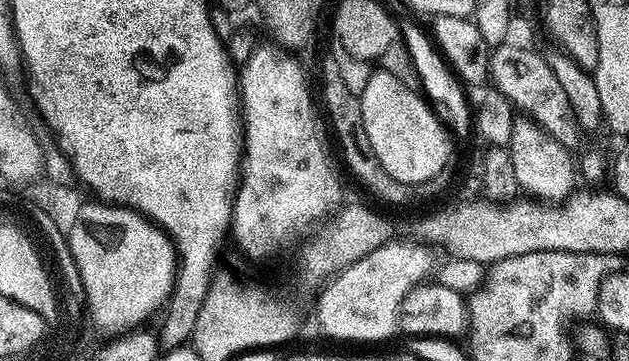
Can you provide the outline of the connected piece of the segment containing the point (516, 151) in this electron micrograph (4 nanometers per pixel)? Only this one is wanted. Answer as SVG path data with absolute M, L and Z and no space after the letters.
M519 118L512 129L508 146L519 188L530 194L527 196L550 205L558 205L569 199L575 190L574 175L576 179L576 159L570 156L570 149L567 144L556 141L556 137L552 137L534 120Z

